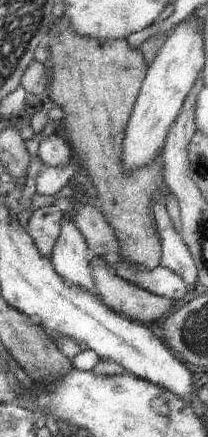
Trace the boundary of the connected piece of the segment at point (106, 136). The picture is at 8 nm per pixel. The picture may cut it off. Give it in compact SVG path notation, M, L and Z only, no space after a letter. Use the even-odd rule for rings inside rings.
M61 20L49 34L49 48L53 54L53 82L47 90L51 92L50 97L52 101L55 100L55 106L67 112L67 134L75 144L73 150L79 154L75 159L81 162L81 168L85 168L93 180L104 219L111 225L119 241L119 256L140 267L154 269L161 265L162 244L154 215L149 208L149 198L165 185L163 163L159 158L145 168L128 173L121 166L125 126L148 69L144 56L129 46L126 39L79 38L69 30L67 20ZM67 56L71 76L67 76Z

